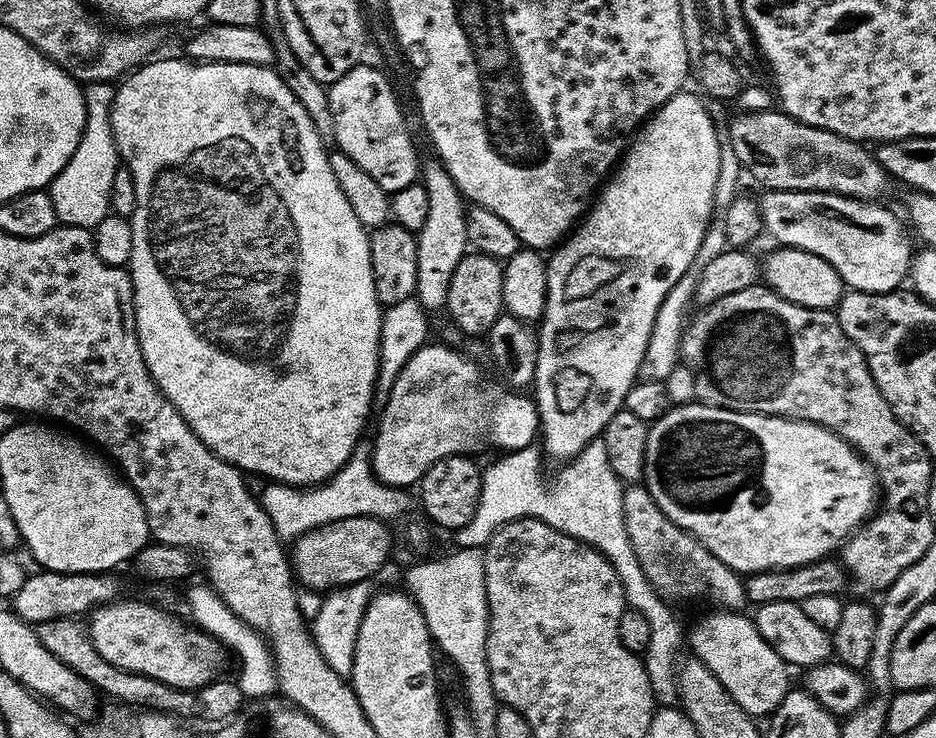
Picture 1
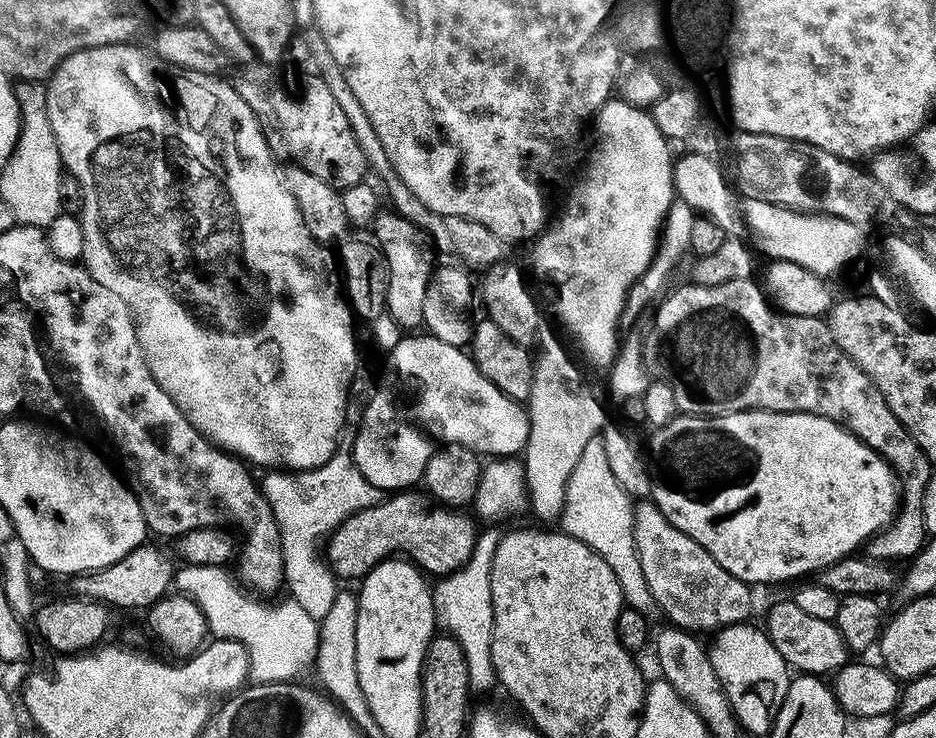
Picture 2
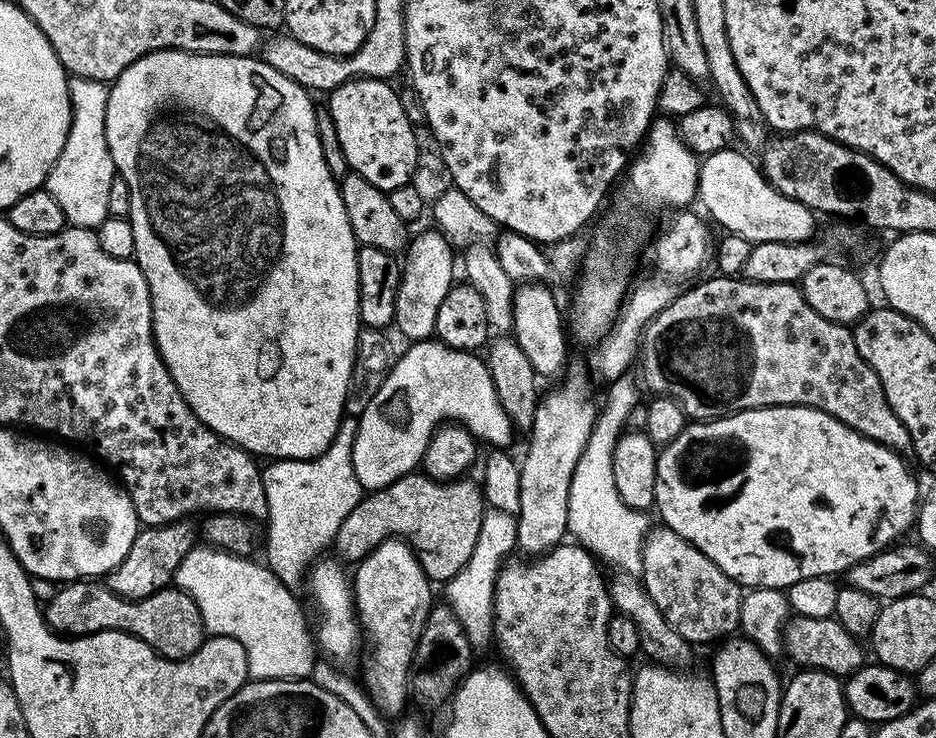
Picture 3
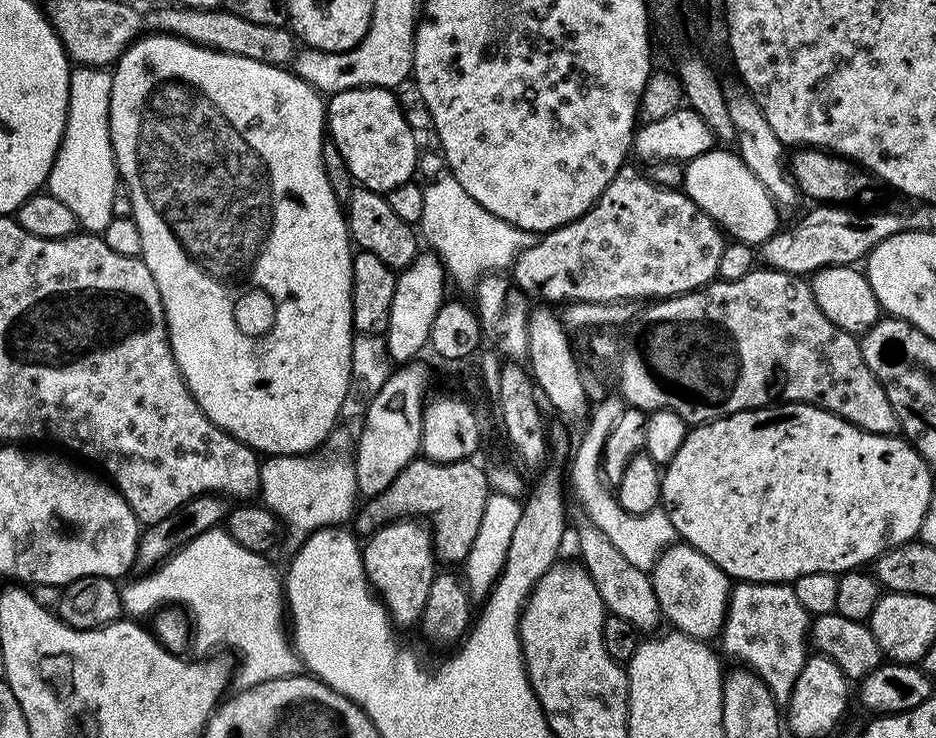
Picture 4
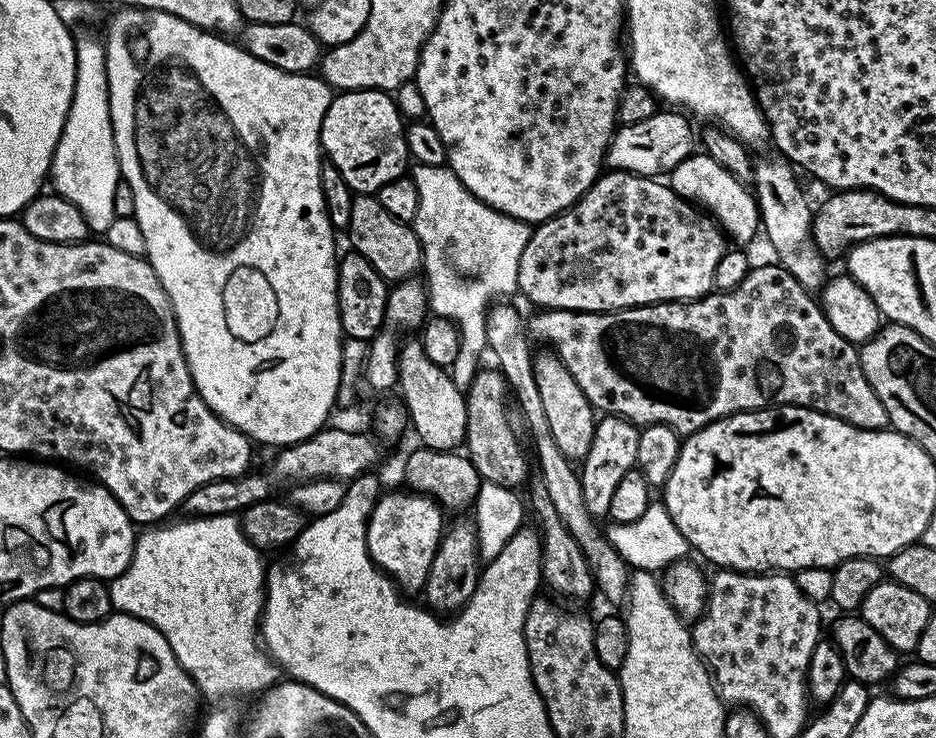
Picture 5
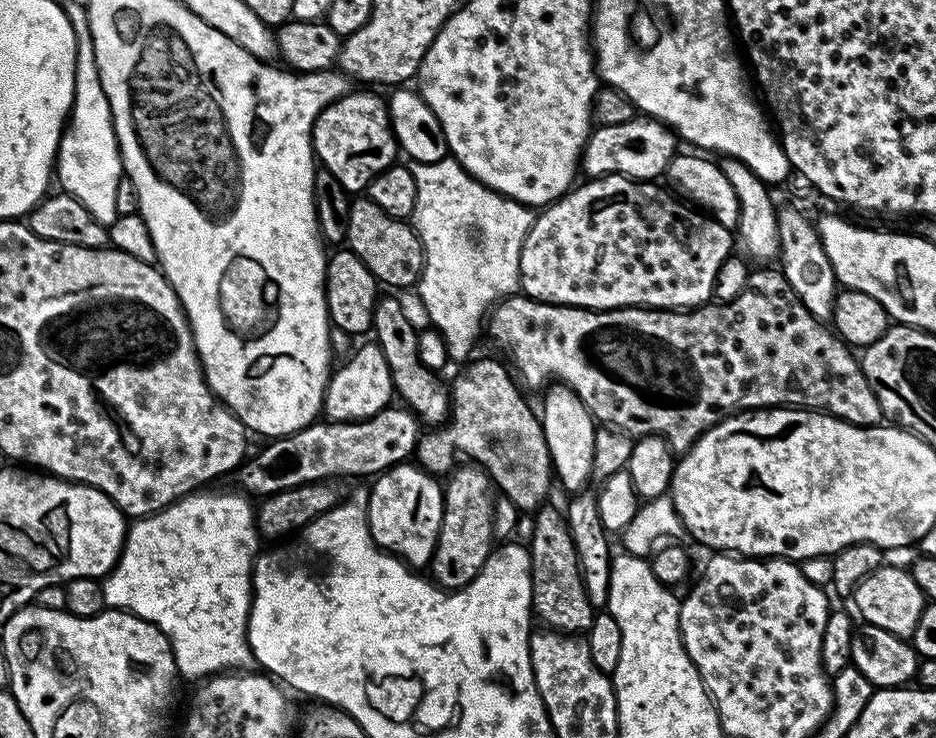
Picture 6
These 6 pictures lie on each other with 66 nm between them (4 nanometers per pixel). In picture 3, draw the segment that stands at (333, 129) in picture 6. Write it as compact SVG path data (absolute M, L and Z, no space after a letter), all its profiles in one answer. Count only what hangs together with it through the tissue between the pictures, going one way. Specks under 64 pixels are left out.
M352 79L332 90L327 97L328 108L332 111L330 123L336 129L337 142L340 143L344 157L348 160L349 169L386 193L393 192L403 184L413 183L418 157L416 132L408 121L408 112L404 109L399 94L392 92L390 85L392 84L387 79Z

